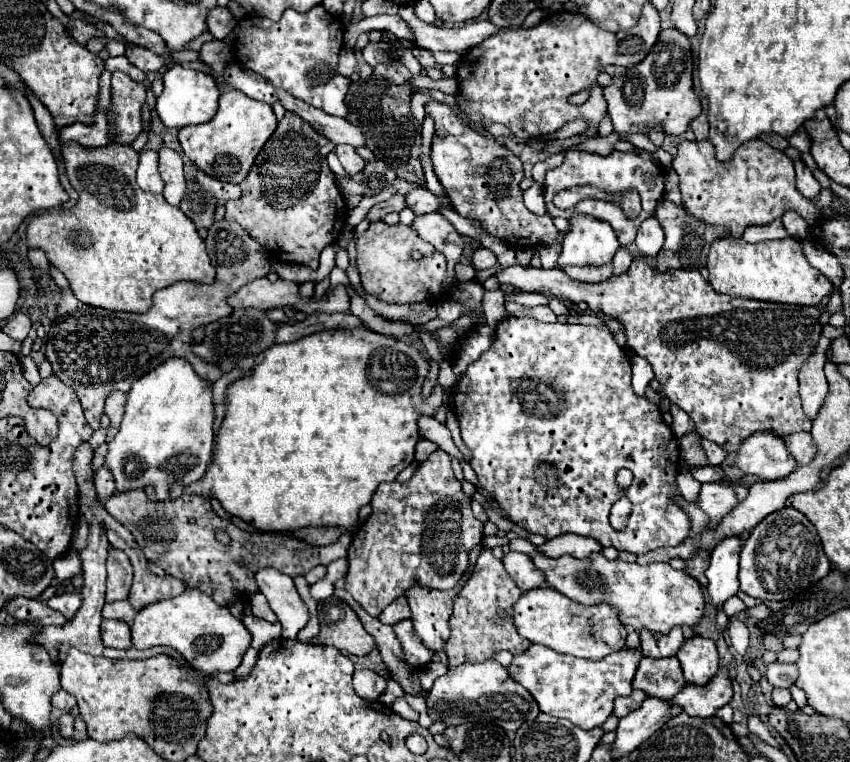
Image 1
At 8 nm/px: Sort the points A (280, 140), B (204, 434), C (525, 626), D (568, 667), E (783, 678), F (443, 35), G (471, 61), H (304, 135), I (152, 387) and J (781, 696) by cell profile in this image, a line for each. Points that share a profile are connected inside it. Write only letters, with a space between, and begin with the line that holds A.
A H
B I
C
D
E
F
G
J

